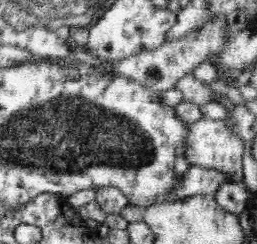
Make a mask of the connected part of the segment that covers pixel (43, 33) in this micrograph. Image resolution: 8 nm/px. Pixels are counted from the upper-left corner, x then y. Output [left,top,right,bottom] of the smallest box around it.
[16,25,68,59]

